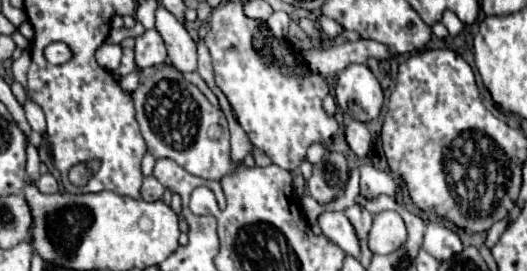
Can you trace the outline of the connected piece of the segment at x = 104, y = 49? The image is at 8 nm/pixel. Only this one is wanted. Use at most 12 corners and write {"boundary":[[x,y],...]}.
{"boundary":[[102,44],[96,62],[106,70],[120,66],[120,44]]}

